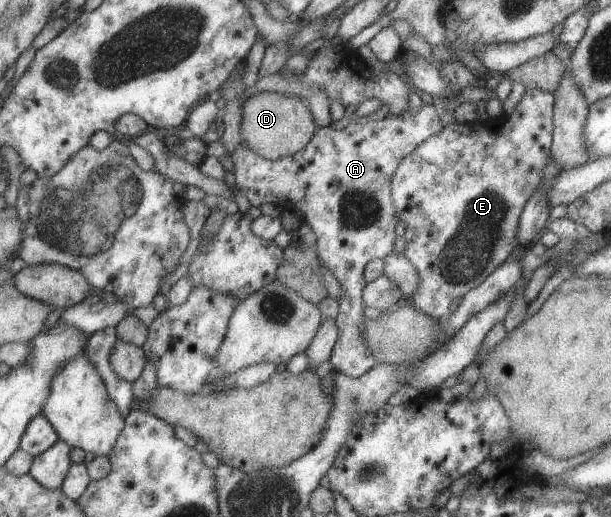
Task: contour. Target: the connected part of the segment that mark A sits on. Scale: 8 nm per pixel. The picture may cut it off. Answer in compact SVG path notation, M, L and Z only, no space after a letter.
M421 104L417 110L408 107L406 112L398 116L381 116L356 120L340 130L329 126L316 128L302 150L278 160L271 161L254 154L246 142L241 142L236 152L230 155L233 162L234 184L246 199L249 206L258 207L264 202L274 202L284 211L296 215L300 221L310 226L316 237L316 254L319 261L340 284L340 300L336 326L338 336L330 353L330 364L339 373L350 378L358 378L368 372L377 362L372 358L362 340L362 322L364 321L361 290L365 285L362 278L365 264L372 259L382 259L392 251L396 238L394 226L397 216L392 200L390 200L390 178L398 166L401 157L406 156L419 142L440 132L440 110L432 104Z

